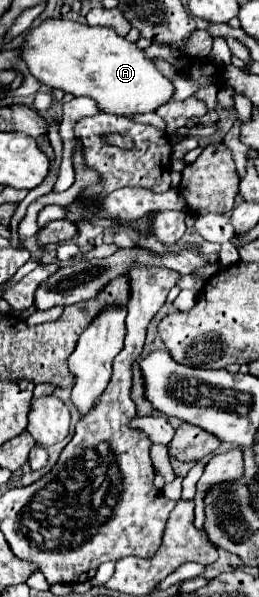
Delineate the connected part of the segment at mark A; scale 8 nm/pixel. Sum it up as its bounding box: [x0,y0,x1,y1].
[19,19,173,117]

